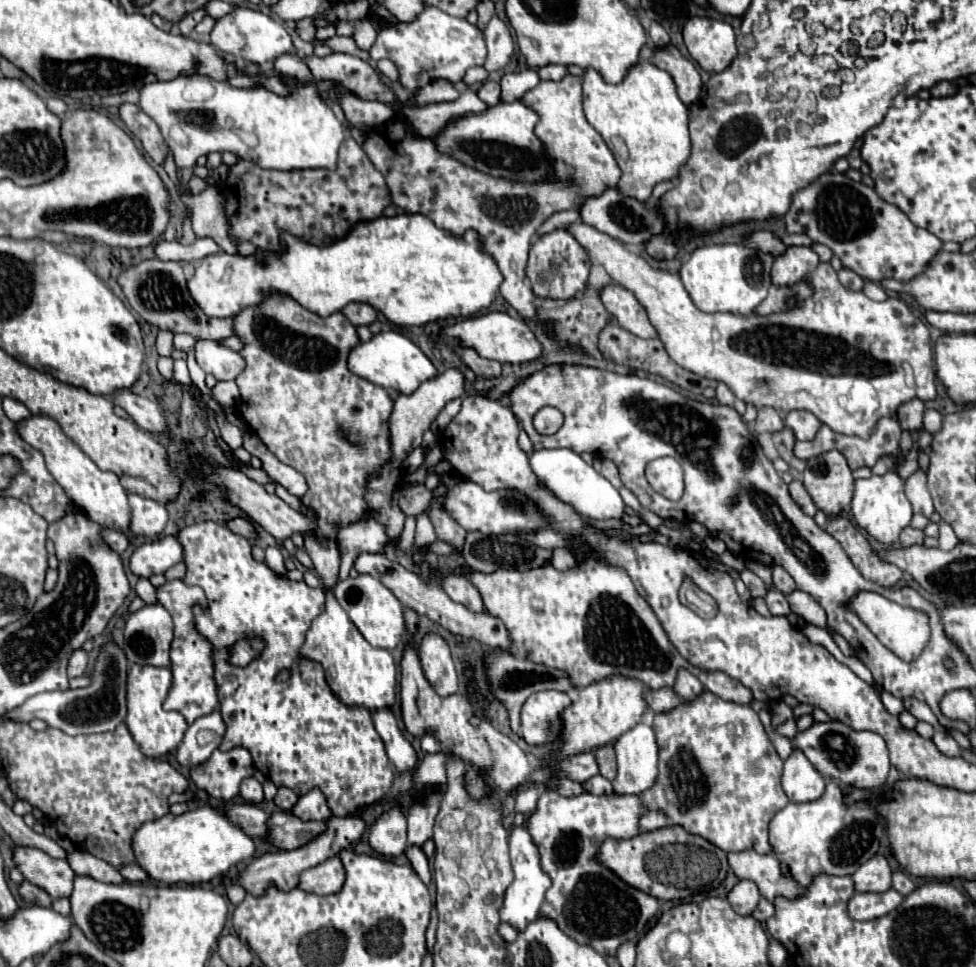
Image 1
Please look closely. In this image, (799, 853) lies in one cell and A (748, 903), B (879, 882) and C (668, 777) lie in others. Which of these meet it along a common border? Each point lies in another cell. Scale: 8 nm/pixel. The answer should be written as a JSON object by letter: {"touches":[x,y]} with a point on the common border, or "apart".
{"A":"apart","B":{"touches":[862,863]},"C":{"touches":[768,828]}}

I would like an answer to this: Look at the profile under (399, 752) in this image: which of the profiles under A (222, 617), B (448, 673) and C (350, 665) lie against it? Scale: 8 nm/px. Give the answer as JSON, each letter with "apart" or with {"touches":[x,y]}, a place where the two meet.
{"A":{"touches":[383,743]},"B":"apart","C":{"touches":[380,709]}}

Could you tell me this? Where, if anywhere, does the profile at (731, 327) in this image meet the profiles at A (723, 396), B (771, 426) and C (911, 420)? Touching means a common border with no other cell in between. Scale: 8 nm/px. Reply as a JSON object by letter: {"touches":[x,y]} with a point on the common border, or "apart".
{"A":{"touches":[733,392]},"B":{"touches":[772,407]},"C":{"touches":[908,401]}}

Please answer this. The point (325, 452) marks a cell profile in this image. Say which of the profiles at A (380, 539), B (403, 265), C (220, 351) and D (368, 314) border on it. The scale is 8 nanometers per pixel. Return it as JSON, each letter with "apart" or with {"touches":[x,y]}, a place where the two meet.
{"A":{"touches":[339,543]},"B":{"touches":[293,299]},"C":{"touches":[245,364]},"D":{"touches":[348,319]}}

